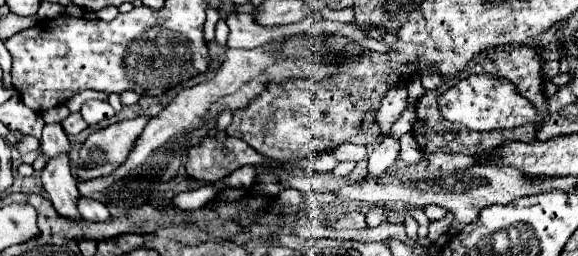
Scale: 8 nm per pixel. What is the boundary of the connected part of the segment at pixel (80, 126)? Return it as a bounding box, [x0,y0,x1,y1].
[62,112,88,134]

